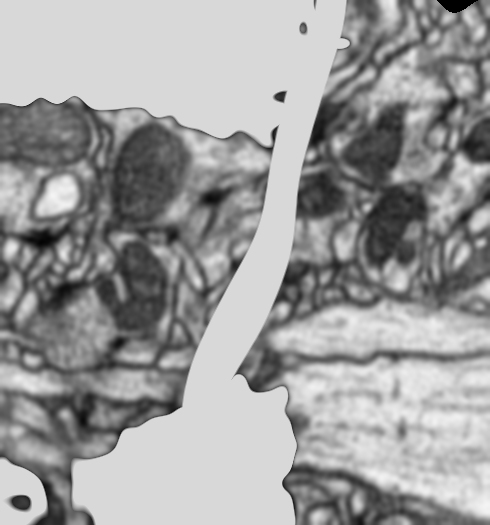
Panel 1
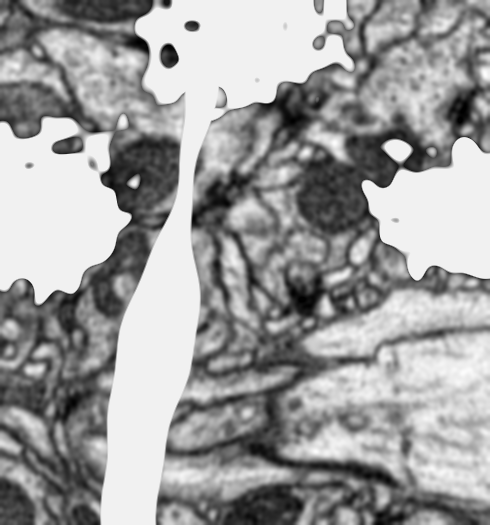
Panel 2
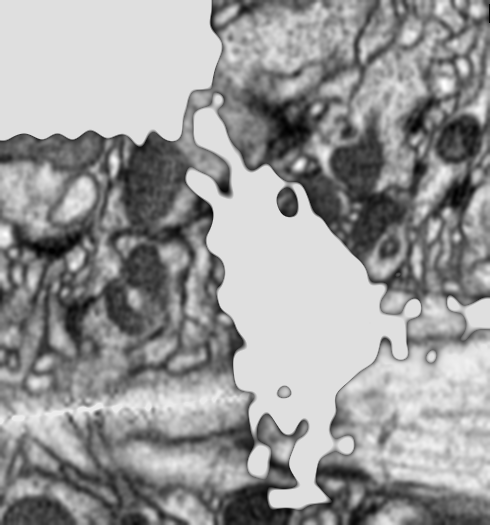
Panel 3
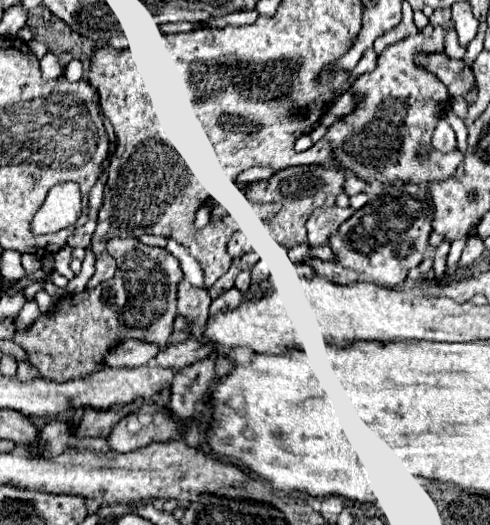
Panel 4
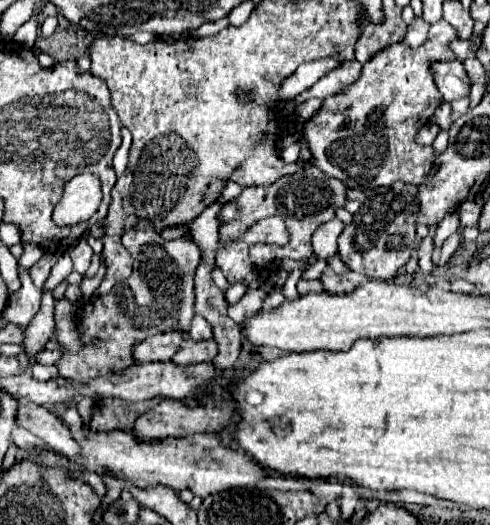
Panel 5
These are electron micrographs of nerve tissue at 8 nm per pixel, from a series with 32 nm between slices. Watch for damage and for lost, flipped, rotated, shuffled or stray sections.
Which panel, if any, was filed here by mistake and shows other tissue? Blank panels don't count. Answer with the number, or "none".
none

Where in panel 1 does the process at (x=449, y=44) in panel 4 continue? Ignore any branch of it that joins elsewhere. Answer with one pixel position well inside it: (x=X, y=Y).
(x=469, y=52)

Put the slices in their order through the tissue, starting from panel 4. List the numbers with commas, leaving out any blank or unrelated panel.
4, 1, 5, 3, 2

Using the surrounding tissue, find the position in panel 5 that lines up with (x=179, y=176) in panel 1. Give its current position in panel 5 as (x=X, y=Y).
(x=192, y=181)

